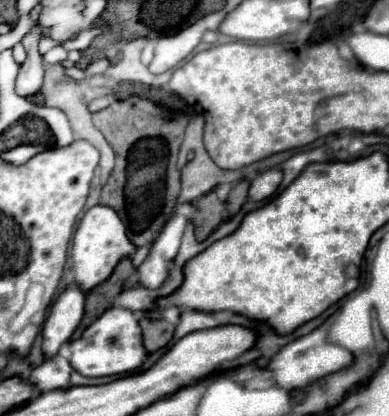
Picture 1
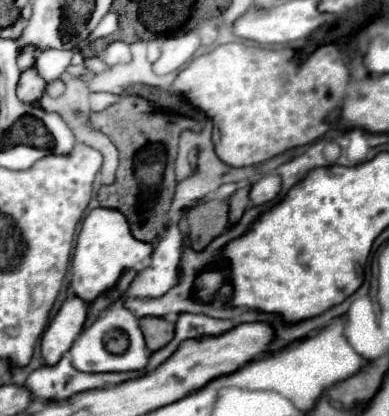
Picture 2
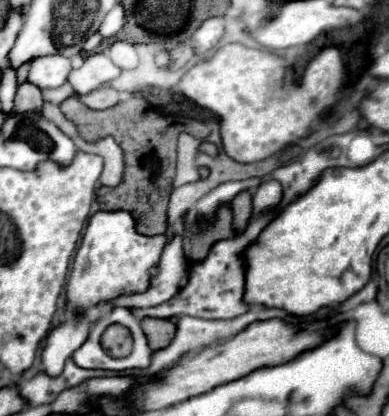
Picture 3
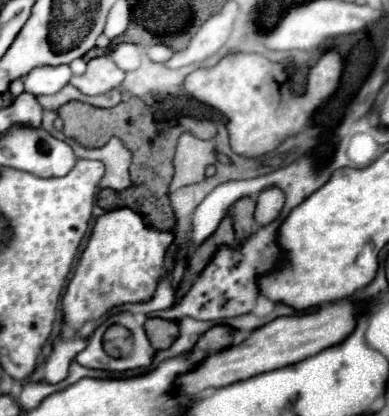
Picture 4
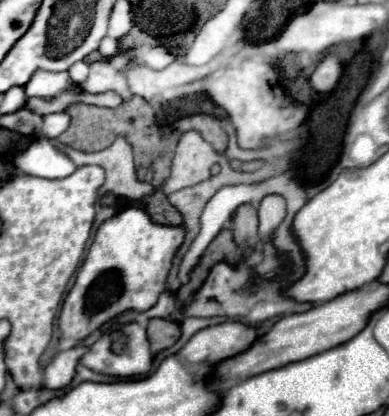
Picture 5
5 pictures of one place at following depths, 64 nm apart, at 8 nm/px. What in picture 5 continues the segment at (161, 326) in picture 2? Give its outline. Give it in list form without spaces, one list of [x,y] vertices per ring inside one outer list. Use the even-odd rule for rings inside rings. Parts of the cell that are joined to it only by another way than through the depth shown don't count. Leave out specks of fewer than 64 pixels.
[[[152,318],[148,322],[148,340],[152,346],[152,352],[160,352],[164,348],[170,348],[180,338],[180,326],[178,322],[164,320],[164,318]]]

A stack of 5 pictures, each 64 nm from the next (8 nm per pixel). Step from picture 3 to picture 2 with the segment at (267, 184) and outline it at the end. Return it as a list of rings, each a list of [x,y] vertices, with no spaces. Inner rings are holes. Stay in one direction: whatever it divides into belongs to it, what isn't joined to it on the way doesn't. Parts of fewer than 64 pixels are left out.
[[[276,174],[264,176],[262,180],[258,180],[258,182],[250,188],[250,202],[252,202],[254,206],[266,204],[266,202],[274,200],[278,192],[280,192],[280,176],[276,176]]]

